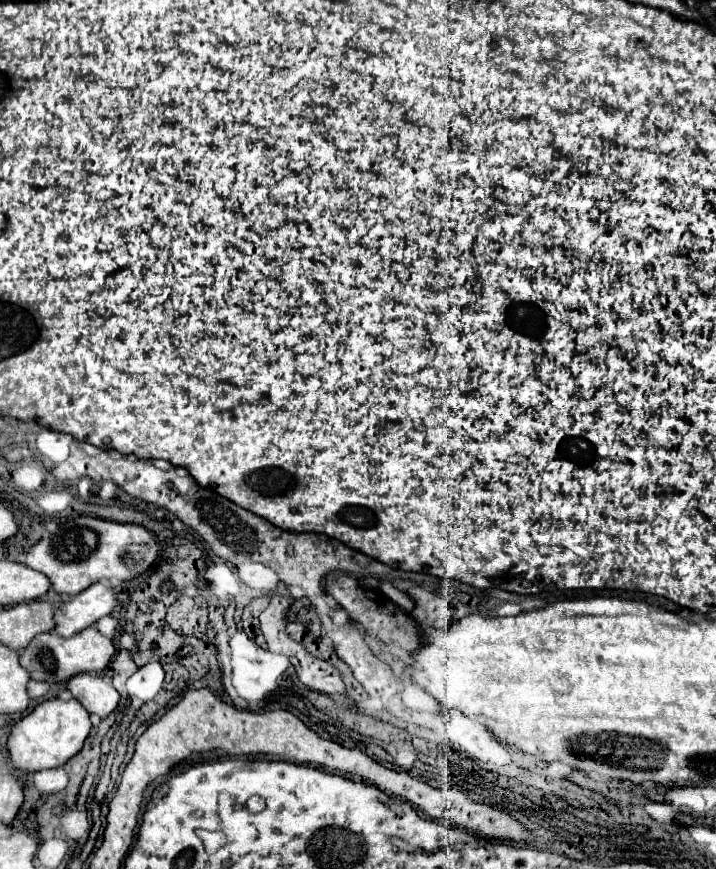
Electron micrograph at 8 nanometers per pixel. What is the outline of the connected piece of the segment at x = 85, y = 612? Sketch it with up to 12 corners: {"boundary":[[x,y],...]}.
{"boundary":[[92,584],[54,620],[64,638],[96,624],[116,606],[116,594]]}

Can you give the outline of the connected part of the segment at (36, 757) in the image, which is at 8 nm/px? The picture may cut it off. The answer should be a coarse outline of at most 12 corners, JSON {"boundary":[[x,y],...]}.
{"boundary":[[46,700],[10,732],[10,762],[64,766],[90,734],[76,700]]}

